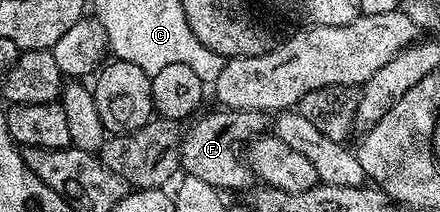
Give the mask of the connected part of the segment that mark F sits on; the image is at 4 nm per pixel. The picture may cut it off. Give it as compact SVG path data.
M216 108L213 114L199 118L195 119L196 127L189 134L187 131L183 135L180 144L180 164L183 173L187 176L198 176L198 180L206 180L206 184L221 192L247 191L253 185L254 173L244 153L253 138L265 133L265 111Z

